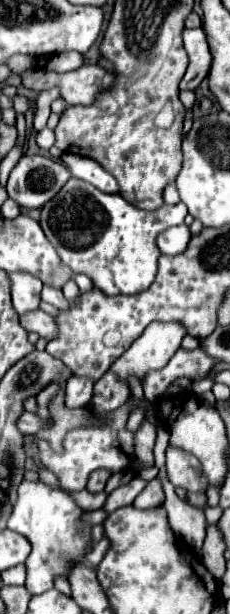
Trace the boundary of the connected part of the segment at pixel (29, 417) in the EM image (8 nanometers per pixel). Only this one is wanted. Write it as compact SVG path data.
M27 411L21 413L17 425L19 425L19 431L21 431L23 435L33 435L33 433L37 433L37 431L41 429L41 421L39 421L39 417L33 415L33 413L27 413Z

